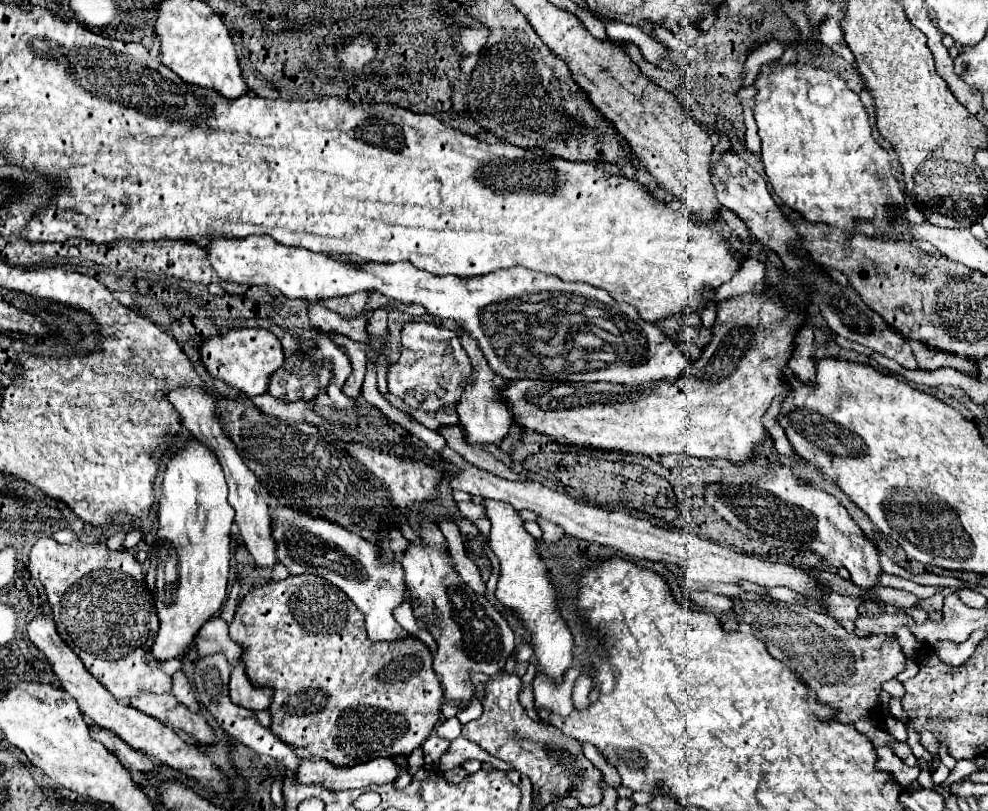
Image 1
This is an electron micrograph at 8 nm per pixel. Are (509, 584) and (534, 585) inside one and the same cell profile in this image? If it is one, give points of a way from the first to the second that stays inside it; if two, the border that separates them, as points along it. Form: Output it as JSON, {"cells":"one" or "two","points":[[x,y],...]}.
{"cells":"one","points":[[523,581]]}

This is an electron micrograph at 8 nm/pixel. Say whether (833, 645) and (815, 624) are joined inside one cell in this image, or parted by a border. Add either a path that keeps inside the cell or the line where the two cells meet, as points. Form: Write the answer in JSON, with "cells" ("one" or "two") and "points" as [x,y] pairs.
{"cells":"one","points":[[822,634]]}

